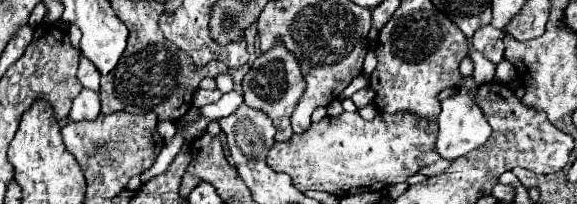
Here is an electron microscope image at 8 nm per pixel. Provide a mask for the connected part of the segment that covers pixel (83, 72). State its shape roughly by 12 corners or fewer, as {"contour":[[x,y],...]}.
{"contour":[[81,56],[77,78],[85,88],[99,92],[101,74]]}

